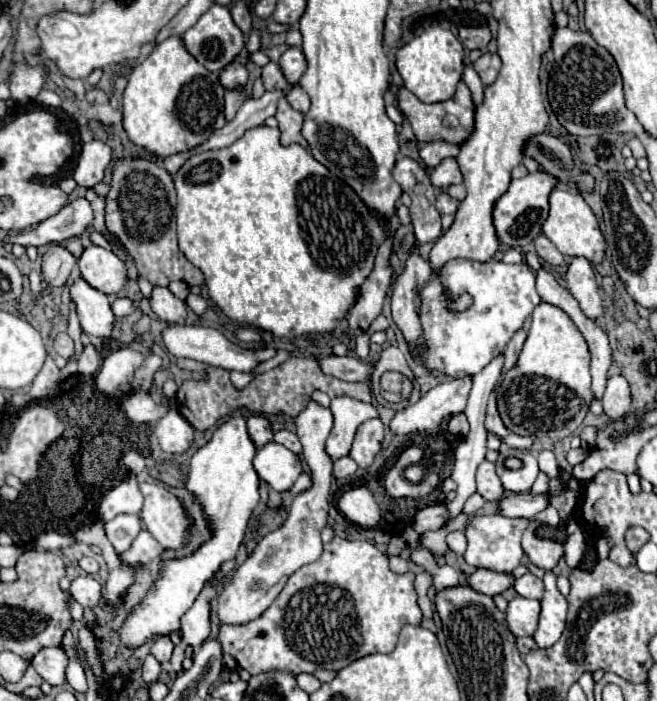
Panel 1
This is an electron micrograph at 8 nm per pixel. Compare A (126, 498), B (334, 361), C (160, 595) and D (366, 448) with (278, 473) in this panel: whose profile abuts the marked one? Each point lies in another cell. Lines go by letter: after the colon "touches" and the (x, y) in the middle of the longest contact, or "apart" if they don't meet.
A: apart
B: apart
C: touches (254, 467)
D: apart

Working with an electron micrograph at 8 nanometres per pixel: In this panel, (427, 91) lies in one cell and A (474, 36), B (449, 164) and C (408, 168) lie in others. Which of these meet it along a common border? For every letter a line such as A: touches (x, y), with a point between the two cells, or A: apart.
A: touches (461, 42)
B: apart
C: apart

